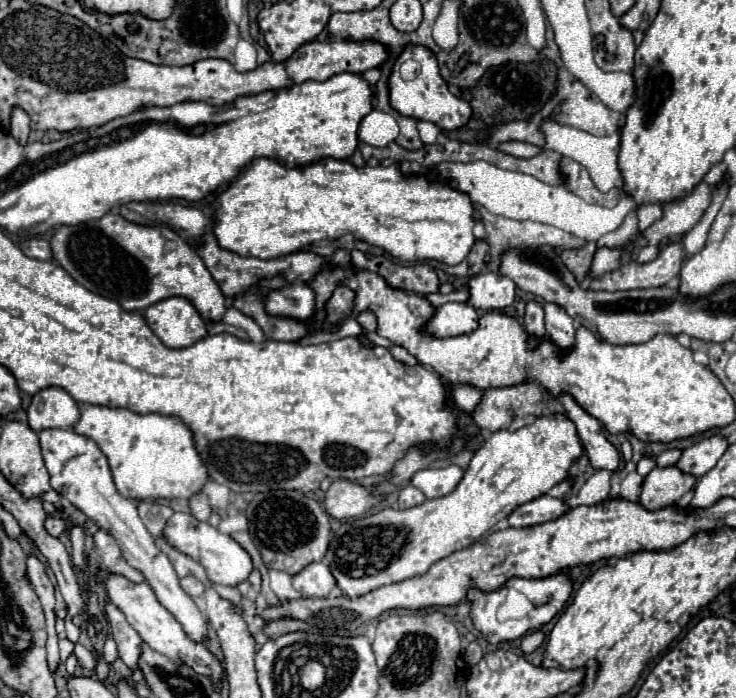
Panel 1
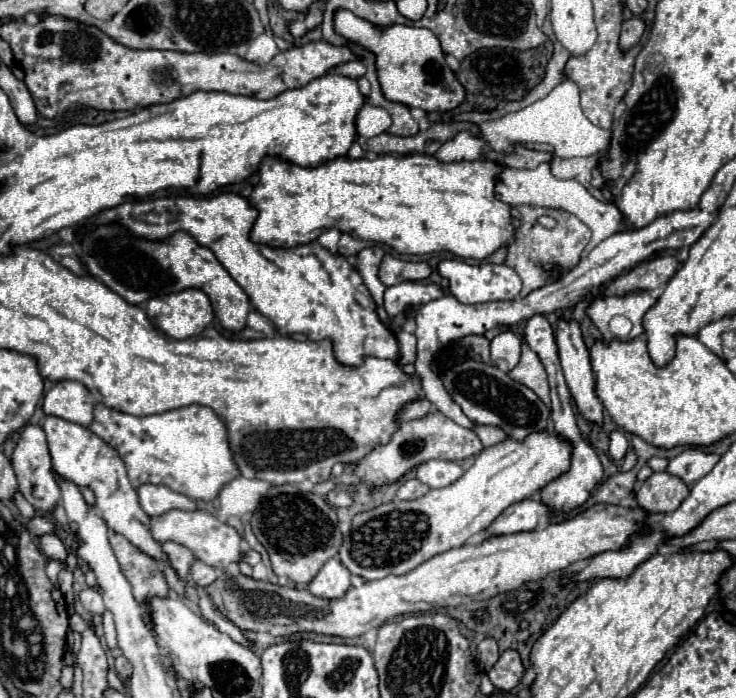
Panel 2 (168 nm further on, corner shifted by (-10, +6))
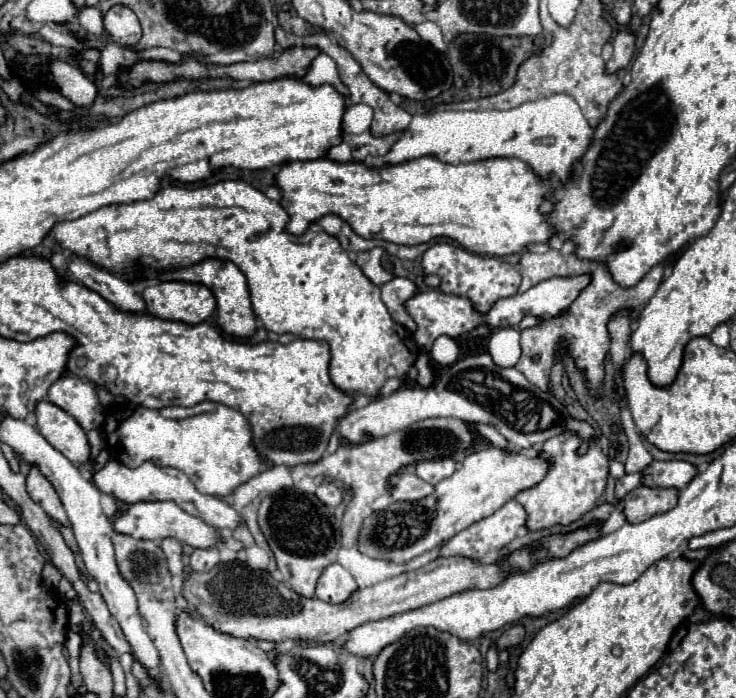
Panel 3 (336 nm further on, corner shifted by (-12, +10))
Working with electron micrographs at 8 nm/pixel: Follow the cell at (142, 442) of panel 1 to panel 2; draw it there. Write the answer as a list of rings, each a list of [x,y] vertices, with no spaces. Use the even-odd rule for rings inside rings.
[[[96,404],[90,430],[118,450],[134,488],[140,484],[166,484],[194,500],[214,500],[220,488],[238,476],[224,420],[208,406],[186,406],[154,416],[132,416]]]

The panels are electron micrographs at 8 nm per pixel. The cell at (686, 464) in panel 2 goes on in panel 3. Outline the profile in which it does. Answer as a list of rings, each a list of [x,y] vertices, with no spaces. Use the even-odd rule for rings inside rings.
[[[654,460],[644,470],[644,482],[646,486],[662,486],[662,488],[678,488],[682,490],[688,486],[688,482],[698,474],[698,468],[692,462],[686,460],[670,460],[670,462],[658,462]]]

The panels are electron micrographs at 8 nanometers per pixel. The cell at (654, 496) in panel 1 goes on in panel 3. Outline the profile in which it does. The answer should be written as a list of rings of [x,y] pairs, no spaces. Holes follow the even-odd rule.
[[[638,486],[624,498],[624,514],[628,522],[642,522],[656,514],[668,512],[678,504],[676,488],[650,488]]]

